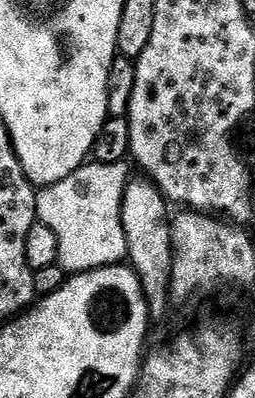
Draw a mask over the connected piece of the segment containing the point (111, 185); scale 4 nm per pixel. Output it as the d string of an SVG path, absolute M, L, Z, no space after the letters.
M124 162L85 163L73 175L61 179L52 185L44 185L35 195L35 216L38 224L49 227L57 239L59 260L57 264L64 274L87 273L91 269L100 269L106 265L120 264L127 256L125 231L121 227L121 203L127 190L129 174Z

